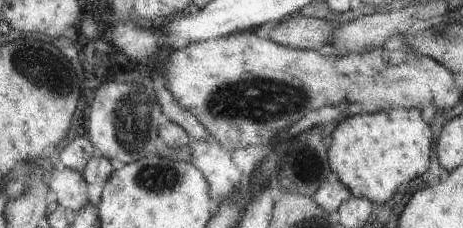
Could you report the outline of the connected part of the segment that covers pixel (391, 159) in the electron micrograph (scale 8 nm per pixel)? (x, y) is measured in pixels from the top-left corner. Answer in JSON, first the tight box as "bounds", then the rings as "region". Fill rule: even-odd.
{"bounds":[327,108,432,203],"region":[[[390,108],[338,119],[330,135],[327,165],[330,175],[352,196],[374,203],[388,201],[400,185],[422,175],[430,161],[432,132],[416,108]]]}

